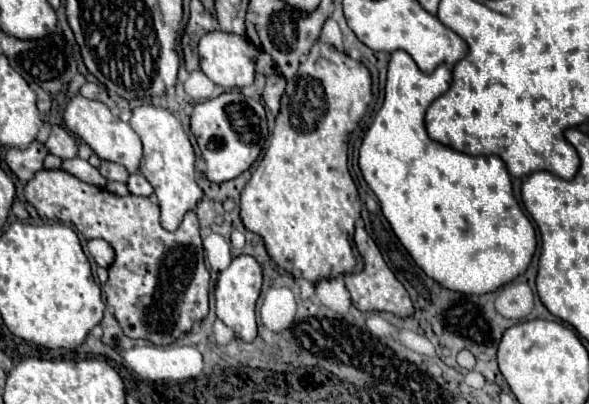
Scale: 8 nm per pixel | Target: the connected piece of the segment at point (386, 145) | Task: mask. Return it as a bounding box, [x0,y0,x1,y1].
[360,50,536,294]

